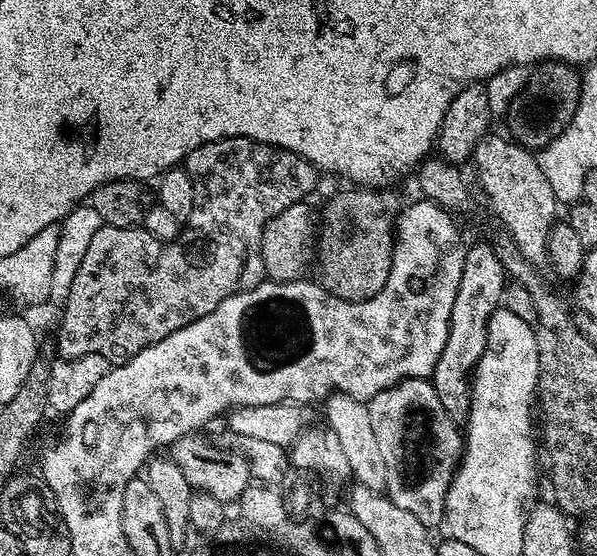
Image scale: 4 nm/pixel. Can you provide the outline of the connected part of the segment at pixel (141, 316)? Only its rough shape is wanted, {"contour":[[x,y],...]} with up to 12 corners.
{"contour":[[226,136],[185,167],[203,260],[103,223],[61,308],[58,355],[140,356],[240,287],[264,226],[321,179]]}

